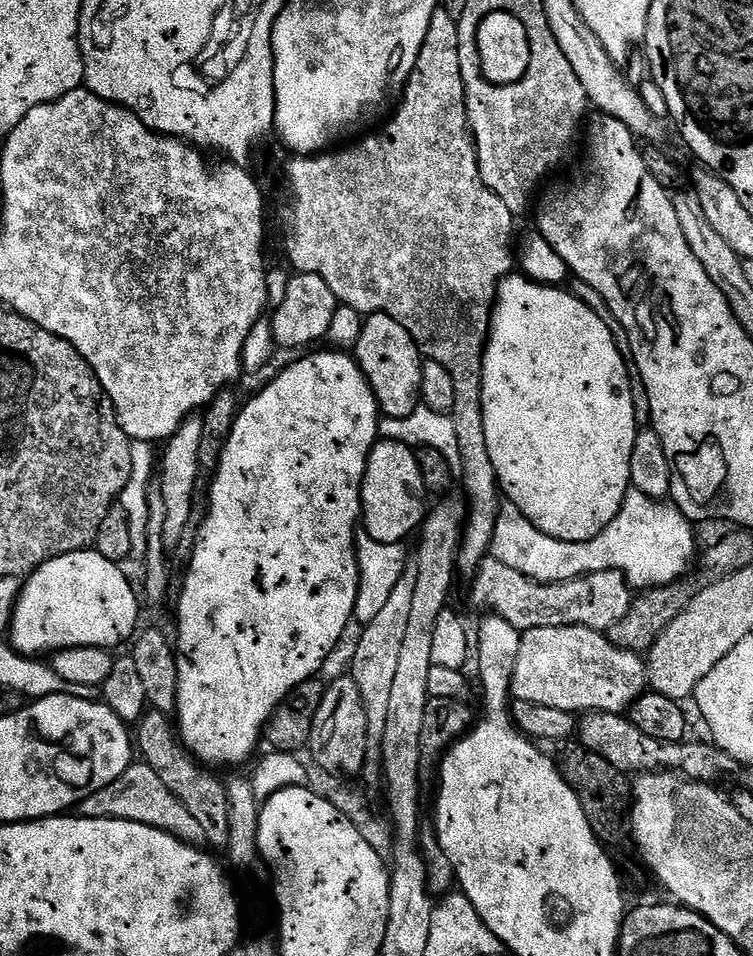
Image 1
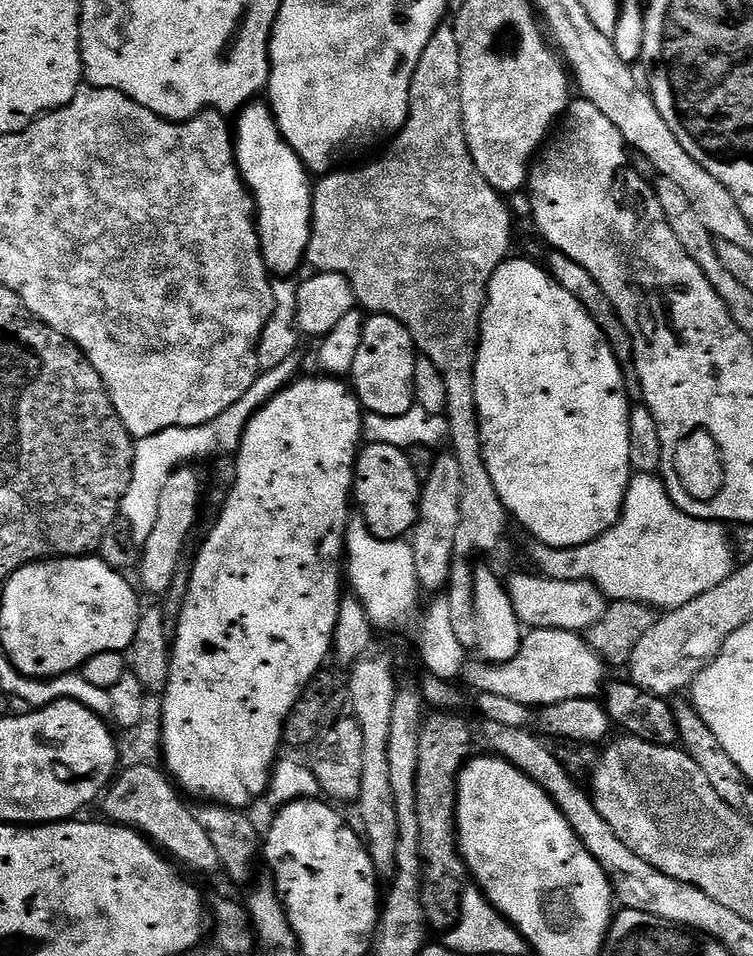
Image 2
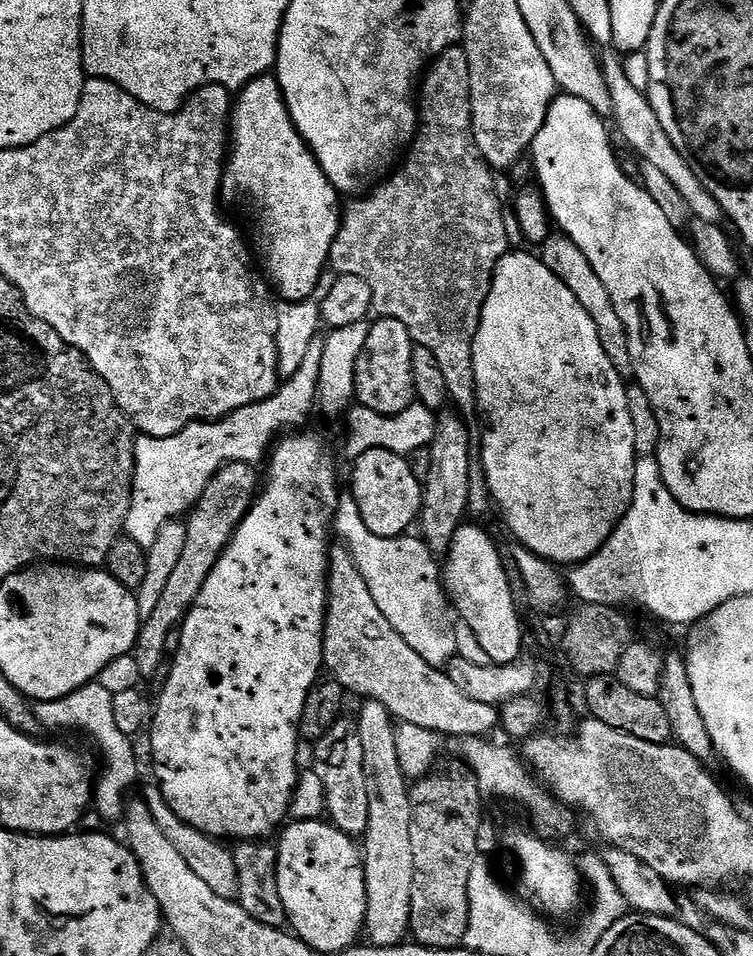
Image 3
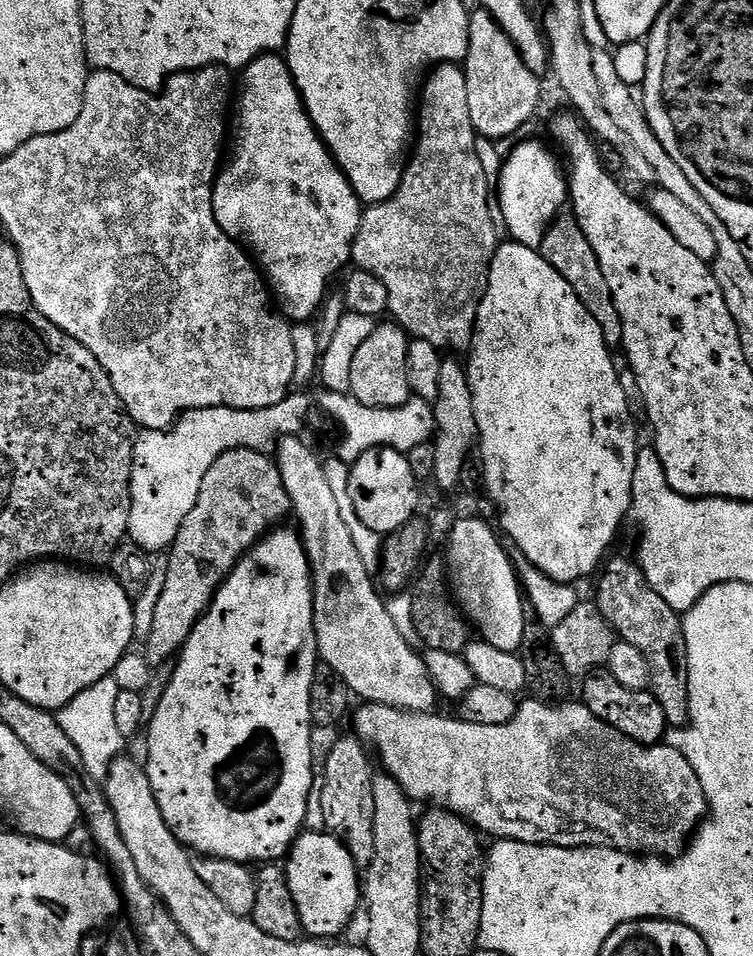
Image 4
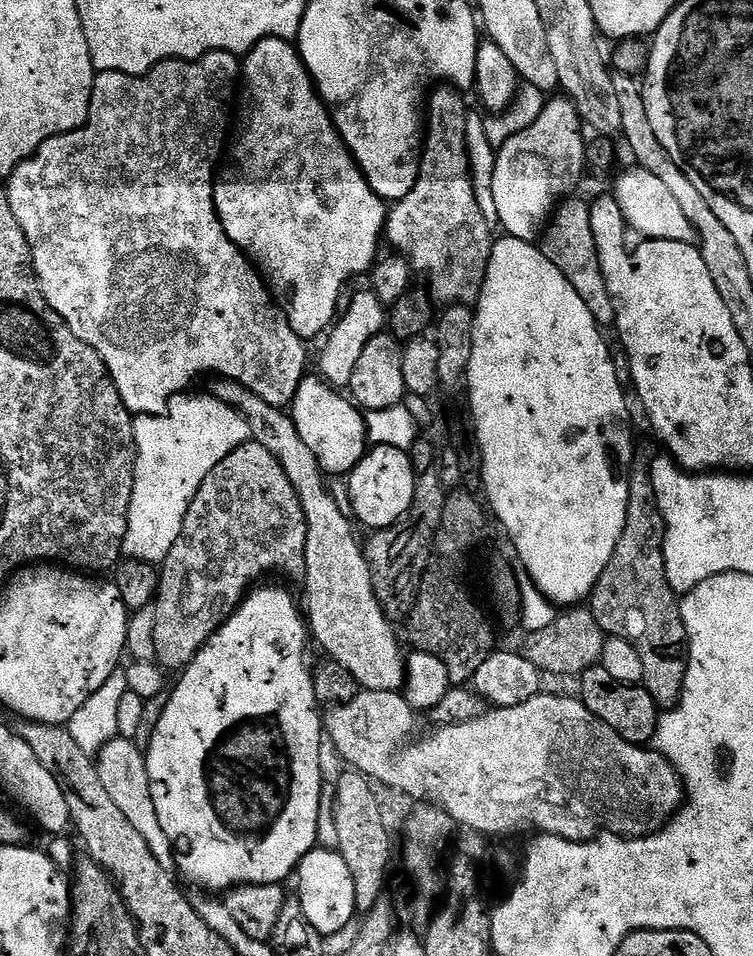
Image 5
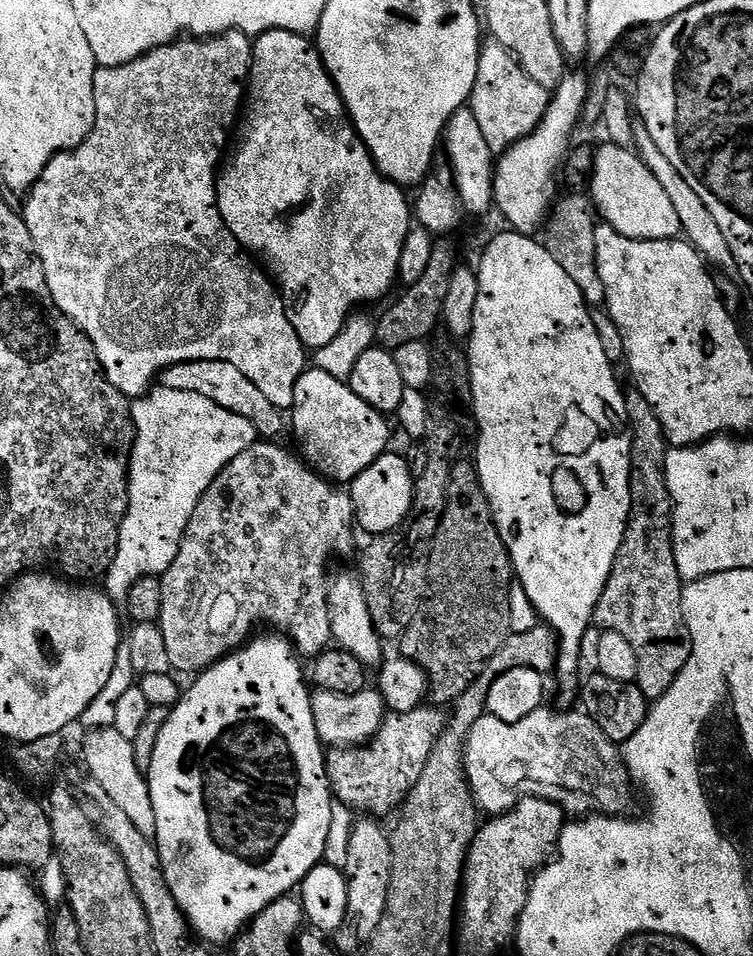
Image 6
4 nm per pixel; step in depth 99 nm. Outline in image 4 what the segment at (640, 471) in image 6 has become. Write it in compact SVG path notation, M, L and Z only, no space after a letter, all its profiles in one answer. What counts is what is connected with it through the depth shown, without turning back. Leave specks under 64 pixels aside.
M614 556L599 573L600 582L596 586L594 603L623 643L642 650L642 658L646 658L652 675L651 694L658 698L658 706L662 706L662 714L666 714L669 729L685 728L690 718L690 690L688 651L681 613L666 606L662 594L655 592L650 582L646 582L635 559Z

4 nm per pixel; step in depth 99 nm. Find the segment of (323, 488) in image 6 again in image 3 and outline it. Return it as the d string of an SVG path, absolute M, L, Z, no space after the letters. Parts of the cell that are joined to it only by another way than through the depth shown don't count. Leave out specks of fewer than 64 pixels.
M225 464L214 474L214 478L206 486L206 490L200 499L196 501L187 517L186 523L186 547L182 550L182 559L170 577L170 583L162 593L162 599L158 602L154 614L142 621L140 633L136 639L134 655L138 662L138 670L141 677L149 678L162 662L162 654L165 649L166 634L170 630L181 627L192 603L198 598L210 570L218 562L218 558L224 553L225 546L236 533L236 527L242 522L242 518L248 512L252 501L258 495L258 480L256 484L256 471L253 465Z

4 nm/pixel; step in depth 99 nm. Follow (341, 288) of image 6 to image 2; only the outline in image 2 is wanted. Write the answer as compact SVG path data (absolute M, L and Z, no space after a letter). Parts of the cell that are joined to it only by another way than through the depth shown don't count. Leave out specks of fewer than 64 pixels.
M267 103L244 105L235 120L236 165L240 167L240 179L248 185L248 191L256 202L256 227L260 234L264 264L273 277L295 277L300 263L305 263L312 237L314 184L310 173L301 162L300 155L285 142Z

